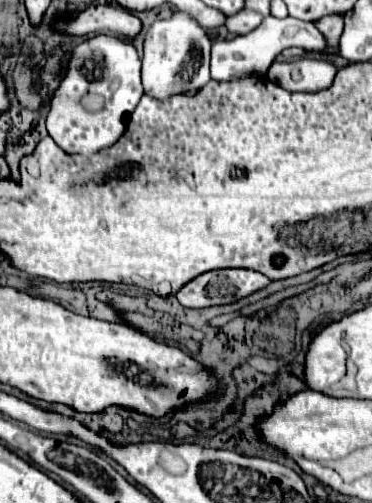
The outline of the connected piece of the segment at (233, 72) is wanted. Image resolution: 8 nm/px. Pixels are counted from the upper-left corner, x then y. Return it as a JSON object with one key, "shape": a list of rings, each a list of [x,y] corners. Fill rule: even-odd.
{"shape":[[[267,16],[259,28],[255,28],[247,36],[237,36],[233,40],[225,42],[215,42],[211,50],[211,78],[217,82],[225,80],[237,80],[237,78],[247,78],[247,76],[265,76],[271,62],[275,60],[277,54],[281,54],[283,48],[297,46],[307,52],[321,52],[325,48],[323,35],[311,22],[301,22],[295,18],[285,18],[277,20],[273,16]]]}

